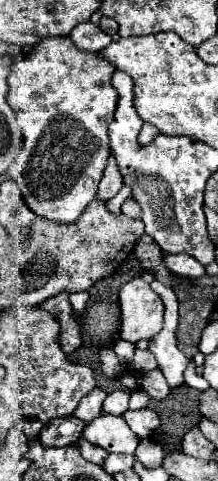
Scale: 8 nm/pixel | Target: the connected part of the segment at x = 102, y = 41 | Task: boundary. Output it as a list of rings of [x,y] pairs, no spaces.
[[[85,22],[85,24],[79,24],[77,28],[73,28],[71,40],[75,42],[75,46],[79,50],[85,50],[85,52],[101,52],[103,48],[107,48],[111,44],[111,36],[105,34],[99,26],[95,26],[91,22]]]

